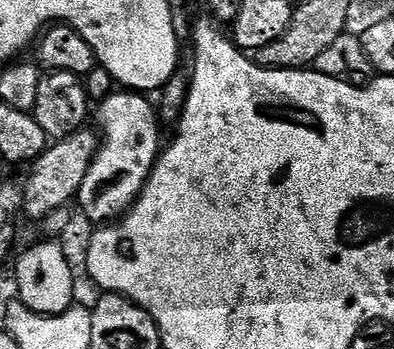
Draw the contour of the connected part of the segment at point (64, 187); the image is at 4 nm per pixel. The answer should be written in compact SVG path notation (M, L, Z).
M88 127L81 128L79 131L70 134L57 140L55 143L49 144L48 150L41 155L39 159L31 162L30 169L32 174L29 175L28 181L23 182L24 187L24 208L25 214L29 213L32 217L43 219L49 216L58 209L63 209L69 203L67 201L75 202L77 200L82 183L86 179L86 171L90 171L92 160L100 152L101 138L96 137L88 130Z

